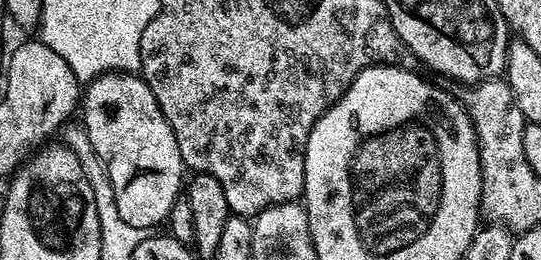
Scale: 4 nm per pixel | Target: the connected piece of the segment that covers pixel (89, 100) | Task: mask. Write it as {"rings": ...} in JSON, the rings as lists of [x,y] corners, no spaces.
{"rings":[[[107,72],[104,75],[89,82],[82,94],[81,98],[81,120],[84,131],[89,137],[91,149],[98,157],[99,162],[107,171],[107,176],[110,179],[110,185],[113,189],[114,200],[117,201],[117,211],[123,211],[123,191],[135,191],[135,187],[183,187],[185,183],[185,168],[181,151],[177,146],[177,139],[173,134],[172,126],[165,120],[165,115],[161,111],[160,105],[157,104],[157,97],[153,96],[151,86],[144,82],[142,76],[130,72]]]}

